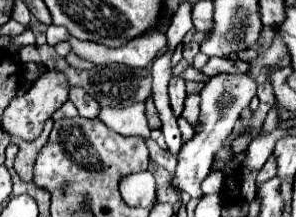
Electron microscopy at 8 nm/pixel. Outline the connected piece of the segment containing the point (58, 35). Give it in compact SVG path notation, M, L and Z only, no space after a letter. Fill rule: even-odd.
M49 25L45 35L47 35L49 45L57 45L59 41L69 41L69 37L71 37L63 27L57 27L57 25Z

